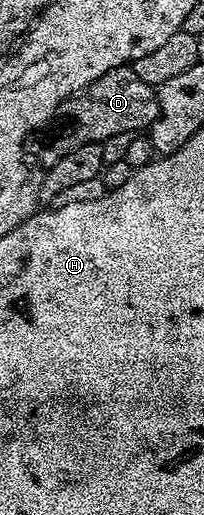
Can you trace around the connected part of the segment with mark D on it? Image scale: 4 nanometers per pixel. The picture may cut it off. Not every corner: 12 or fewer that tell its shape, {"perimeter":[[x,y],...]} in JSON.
{"perimeter":[[131,67],[68,97],[36,134],[48,167],[155,123],[157,89]]}

